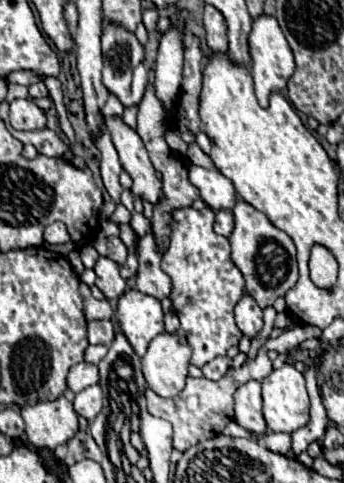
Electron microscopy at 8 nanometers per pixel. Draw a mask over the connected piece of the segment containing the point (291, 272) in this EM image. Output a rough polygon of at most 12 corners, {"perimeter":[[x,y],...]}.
{"perimeter":[[238,198],[232,262],[268,308],[298,282],[294,242]]}

